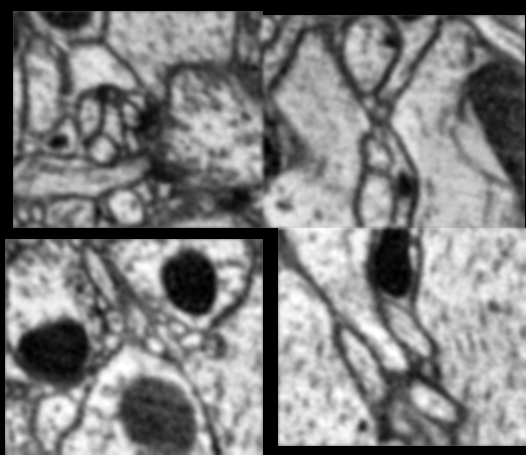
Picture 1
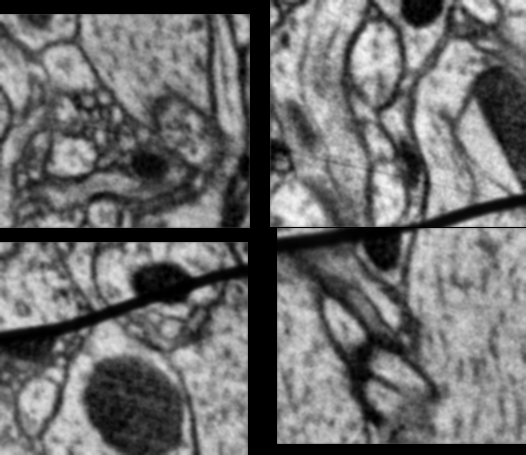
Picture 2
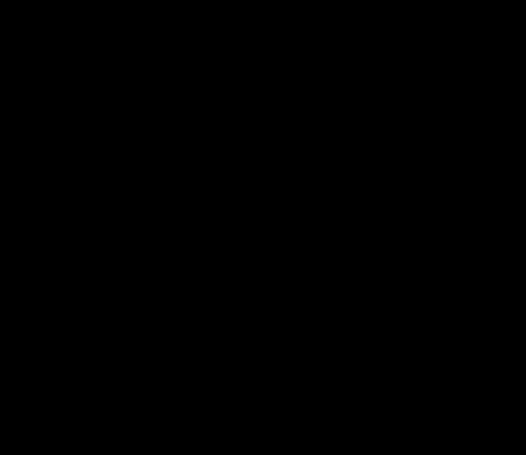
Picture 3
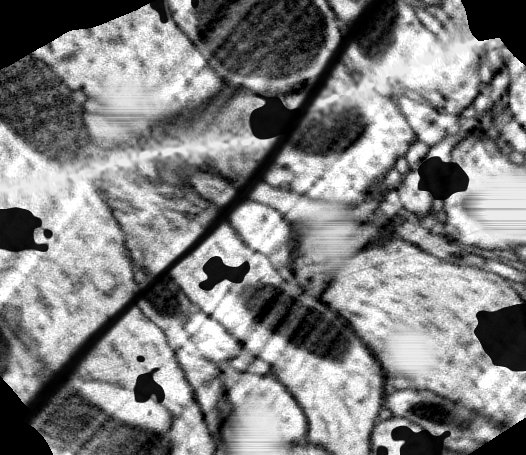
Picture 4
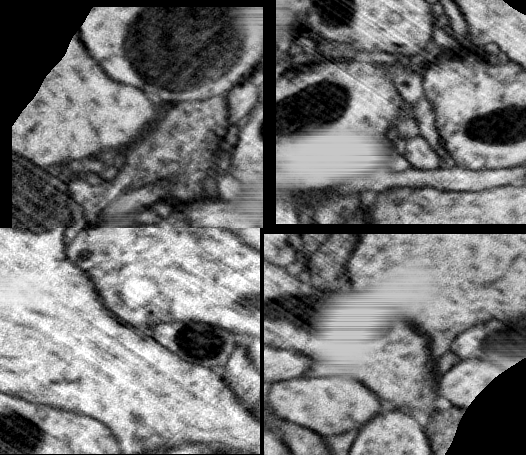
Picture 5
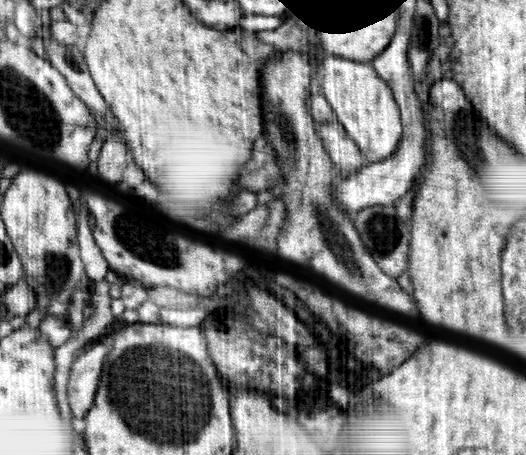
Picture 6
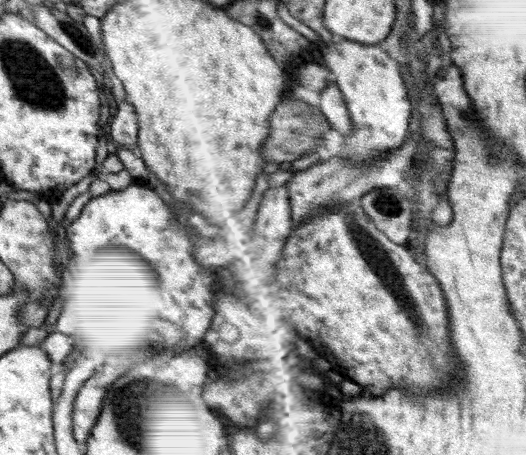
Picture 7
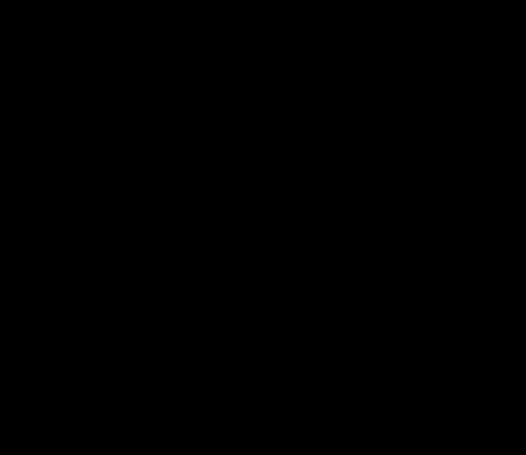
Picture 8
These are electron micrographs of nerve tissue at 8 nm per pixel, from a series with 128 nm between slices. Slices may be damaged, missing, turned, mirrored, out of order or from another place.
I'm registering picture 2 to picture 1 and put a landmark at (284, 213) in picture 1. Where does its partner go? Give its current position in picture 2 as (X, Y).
(297, 216)

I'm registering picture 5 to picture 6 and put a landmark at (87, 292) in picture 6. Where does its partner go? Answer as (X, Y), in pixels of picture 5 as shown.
(311, 25)

